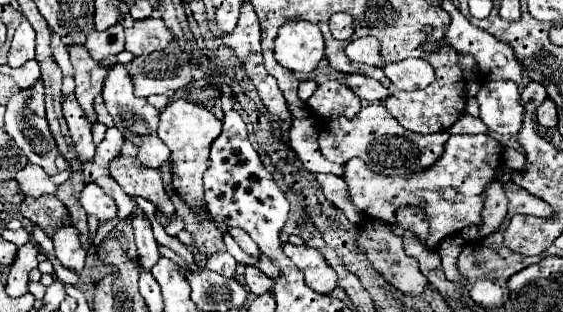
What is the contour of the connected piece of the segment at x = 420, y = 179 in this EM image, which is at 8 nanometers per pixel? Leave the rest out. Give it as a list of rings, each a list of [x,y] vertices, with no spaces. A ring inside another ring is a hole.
[[[490,134],[476,136],[450,136],[444,154],[420,172],[410,172],[402,176],[384,176],[372,172],[364,160],[354,158],[346,164],[346,184],[354,206],[370,218],[384,222],[396,222],[396,210],[404,206],[420,206],[428,218],[429,236],[426,250],[434,251],[444,236],[456,234],[470,224],[480,222],[482,212],[482,192],[496,180],[498,168],[502,166],[502,146]]]

